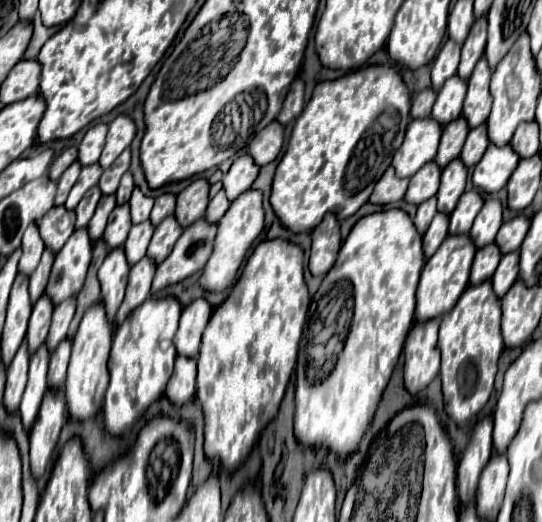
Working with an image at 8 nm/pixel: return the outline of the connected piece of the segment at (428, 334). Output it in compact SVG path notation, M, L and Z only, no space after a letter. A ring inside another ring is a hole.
M438 319L430 323L414 323L404 345L404 381L410 395L426 389L440 371L438 351Z

